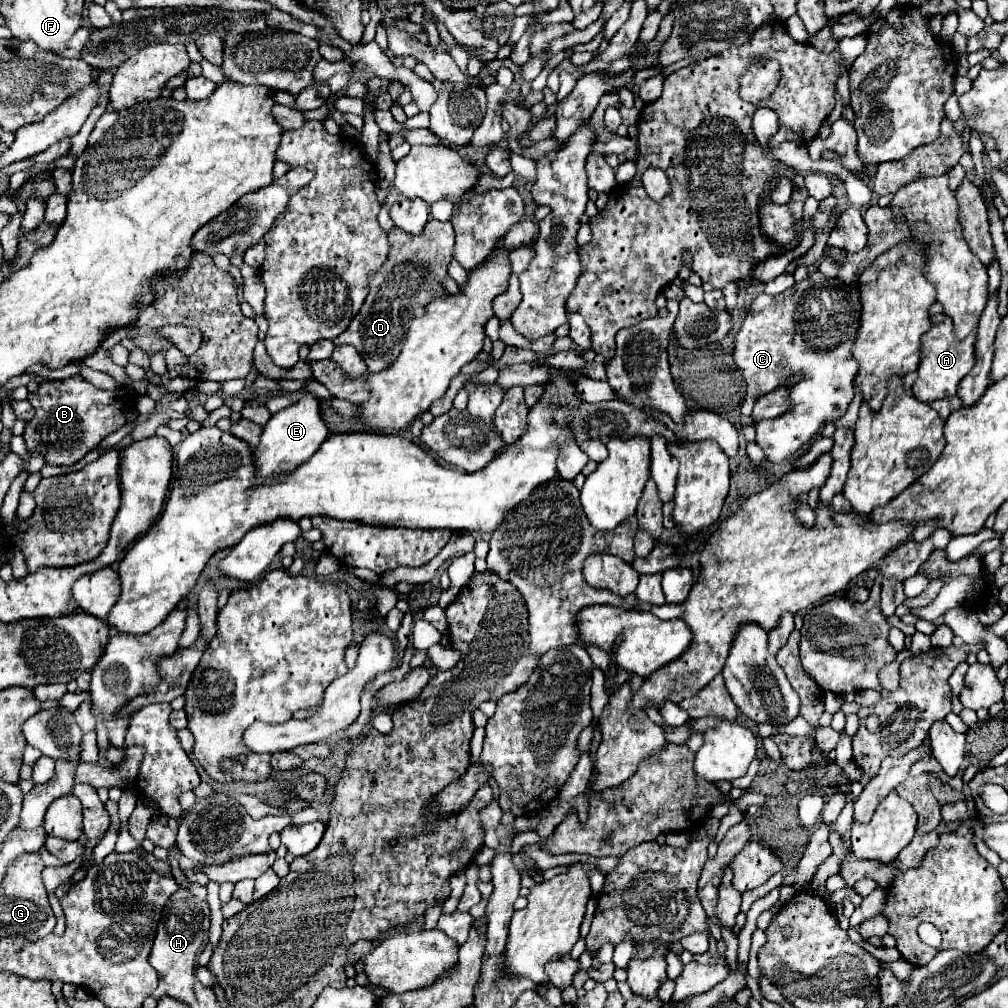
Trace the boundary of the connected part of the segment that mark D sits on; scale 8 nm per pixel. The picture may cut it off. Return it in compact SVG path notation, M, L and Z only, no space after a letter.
M431 219L421 235L409 235L397 227L389 231L391 251L377 273L369 275L369 295L361 311L353 317L349 329L335 337L337 345L353 345L365 359L369 371L379 371L395 361L401 341L407 333L407 323L419 317L427 303L435 297L447 295L441 279L447 275L447 265L453 257L455 235L449 221Z

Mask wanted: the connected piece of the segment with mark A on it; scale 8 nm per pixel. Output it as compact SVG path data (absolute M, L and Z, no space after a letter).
M945 313L931 317L931 329L921 337L923 341L923 353L919 363L919 379L913 383L913 395L925 403L945 399L957 393L959 381L973 369L975 365L975 341L977 341L977 329L969 333L963 341L955 337L953 319Z

